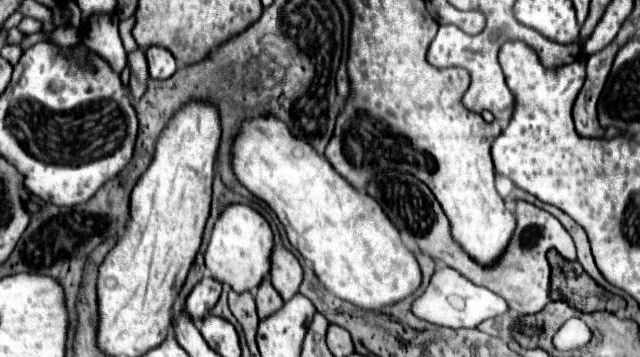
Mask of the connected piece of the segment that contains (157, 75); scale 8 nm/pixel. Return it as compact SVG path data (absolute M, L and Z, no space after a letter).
M149 46L145 50L147 56L147 64L149 64L149 74L155 80L165 80L169 76L175 74L177 64L173 54L167 48L159 48L159 46Z

